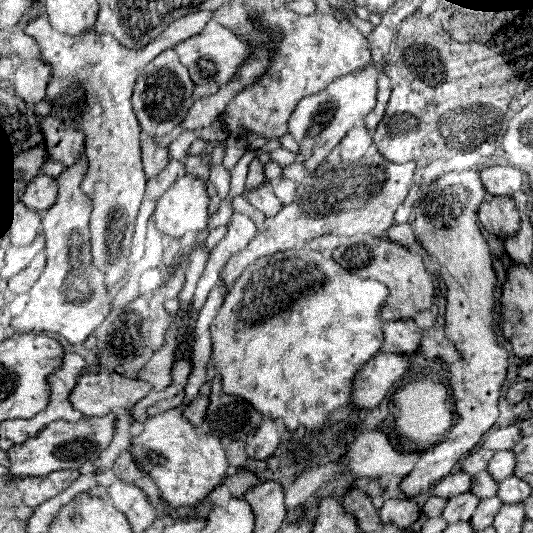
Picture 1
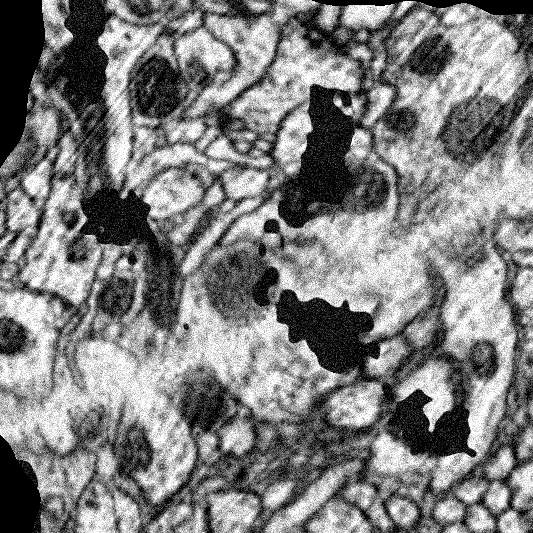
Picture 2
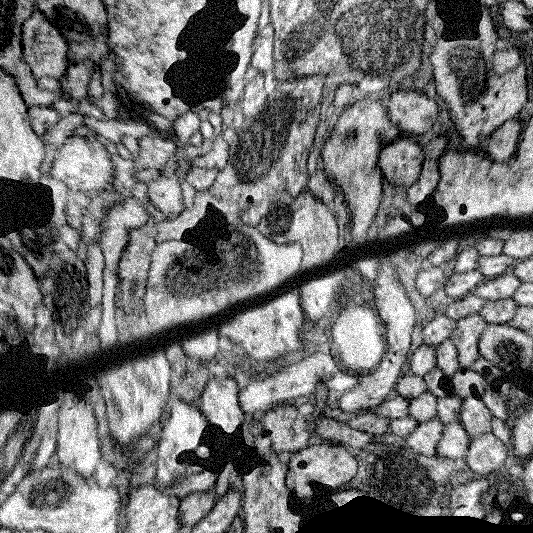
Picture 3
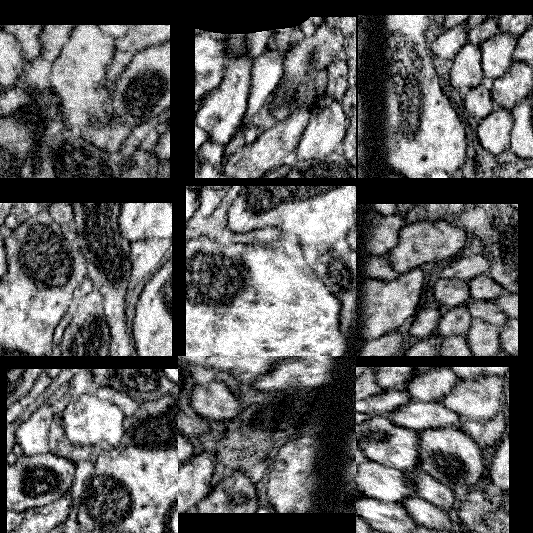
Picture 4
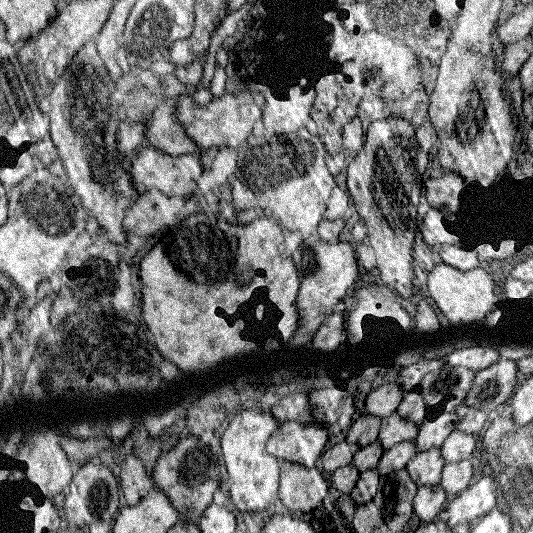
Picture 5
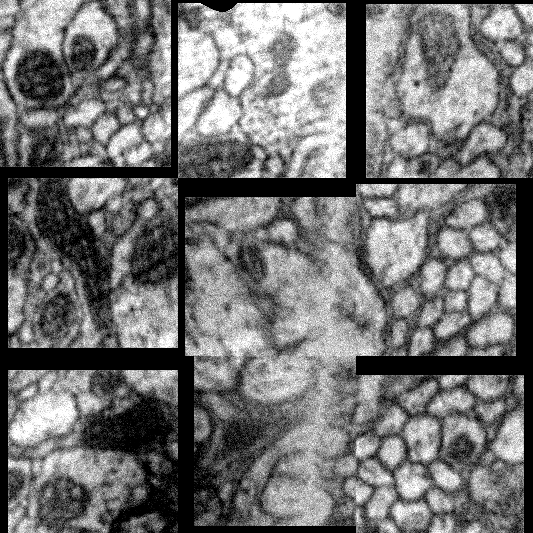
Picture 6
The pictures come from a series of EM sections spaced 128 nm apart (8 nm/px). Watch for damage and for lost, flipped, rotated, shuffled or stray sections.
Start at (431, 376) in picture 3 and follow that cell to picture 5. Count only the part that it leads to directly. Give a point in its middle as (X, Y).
(392, 431)

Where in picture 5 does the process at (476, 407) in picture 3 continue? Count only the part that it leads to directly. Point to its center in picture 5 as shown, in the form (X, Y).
(426, 467)

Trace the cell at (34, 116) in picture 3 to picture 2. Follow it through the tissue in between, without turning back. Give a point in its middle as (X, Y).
(146, 141)

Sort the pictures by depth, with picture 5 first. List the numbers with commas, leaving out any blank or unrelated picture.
5, 4, 6, 2, 1, 3

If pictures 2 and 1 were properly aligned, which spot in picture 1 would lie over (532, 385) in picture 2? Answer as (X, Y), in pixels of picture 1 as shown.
(525, 393)

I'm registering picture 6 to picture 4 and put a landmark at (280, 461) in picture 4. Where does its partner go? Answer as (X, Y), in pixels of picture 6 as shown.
(234, 492)

